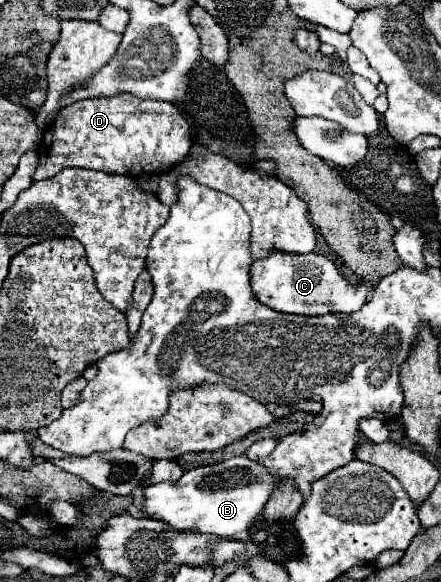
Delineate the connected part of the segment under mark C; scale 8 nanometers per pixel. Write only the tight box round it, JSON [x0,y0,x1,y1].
[251,252,371,316]

